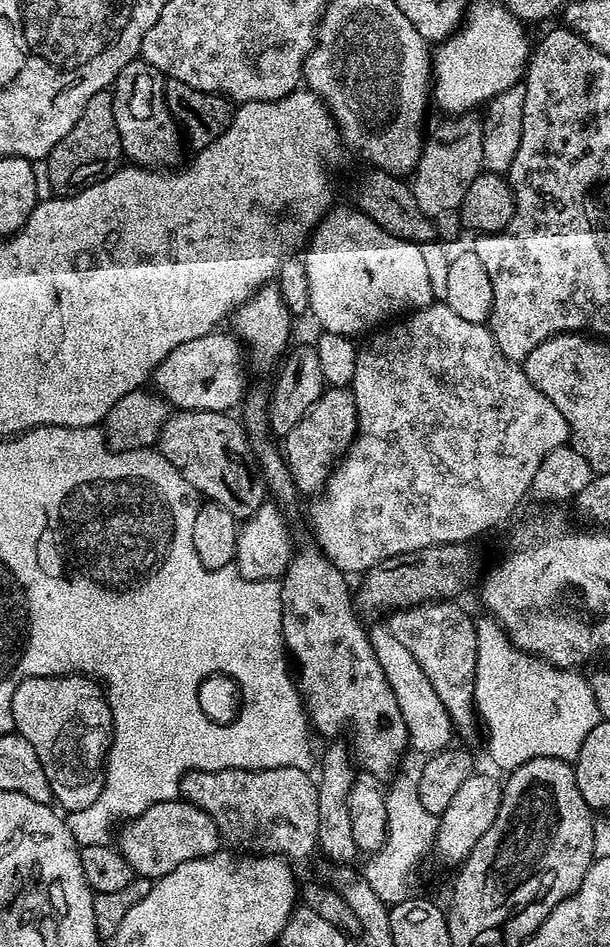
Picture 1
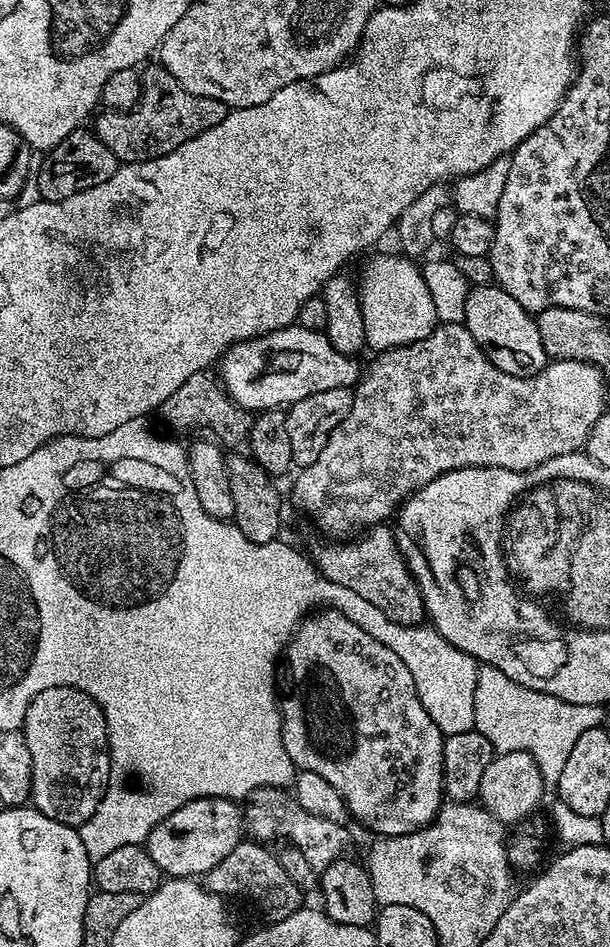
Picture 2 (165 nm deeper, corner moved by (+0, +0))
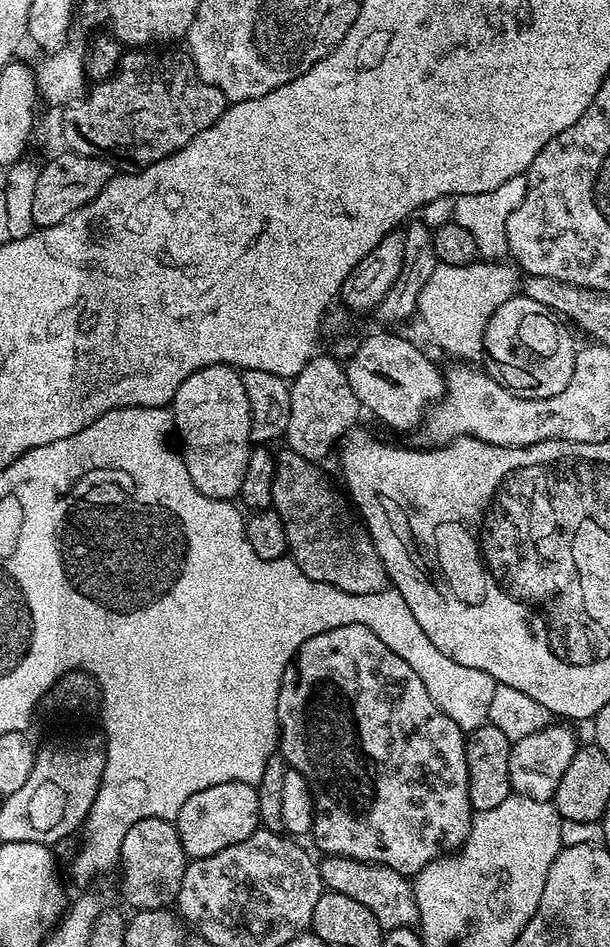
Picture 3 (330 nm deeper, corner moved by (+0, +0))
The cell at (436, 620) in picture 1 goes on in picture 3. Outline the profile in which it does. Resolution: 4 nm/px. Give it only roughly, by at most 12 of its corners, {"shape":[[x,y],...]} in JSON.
{"shape":[[275,453],[271,511],[291,560],[346,594],[389,587],[349,497]]}

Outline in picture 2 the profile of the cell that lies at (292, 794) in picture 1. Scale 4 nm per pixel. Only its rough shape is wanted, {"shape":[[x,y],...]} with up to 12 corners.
{"shape":[[282,788],[243,805],[247,835],[284,842],[318,870],[348,848],[344,824],[314,818]]}

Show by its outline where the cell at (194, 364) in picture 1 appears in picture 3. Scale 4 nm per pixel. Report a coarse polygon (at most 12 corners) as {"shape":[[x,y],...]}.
{"shape":[[376,332],[347,357],[365,413],[411,433],[444,372],[404,336]]}

